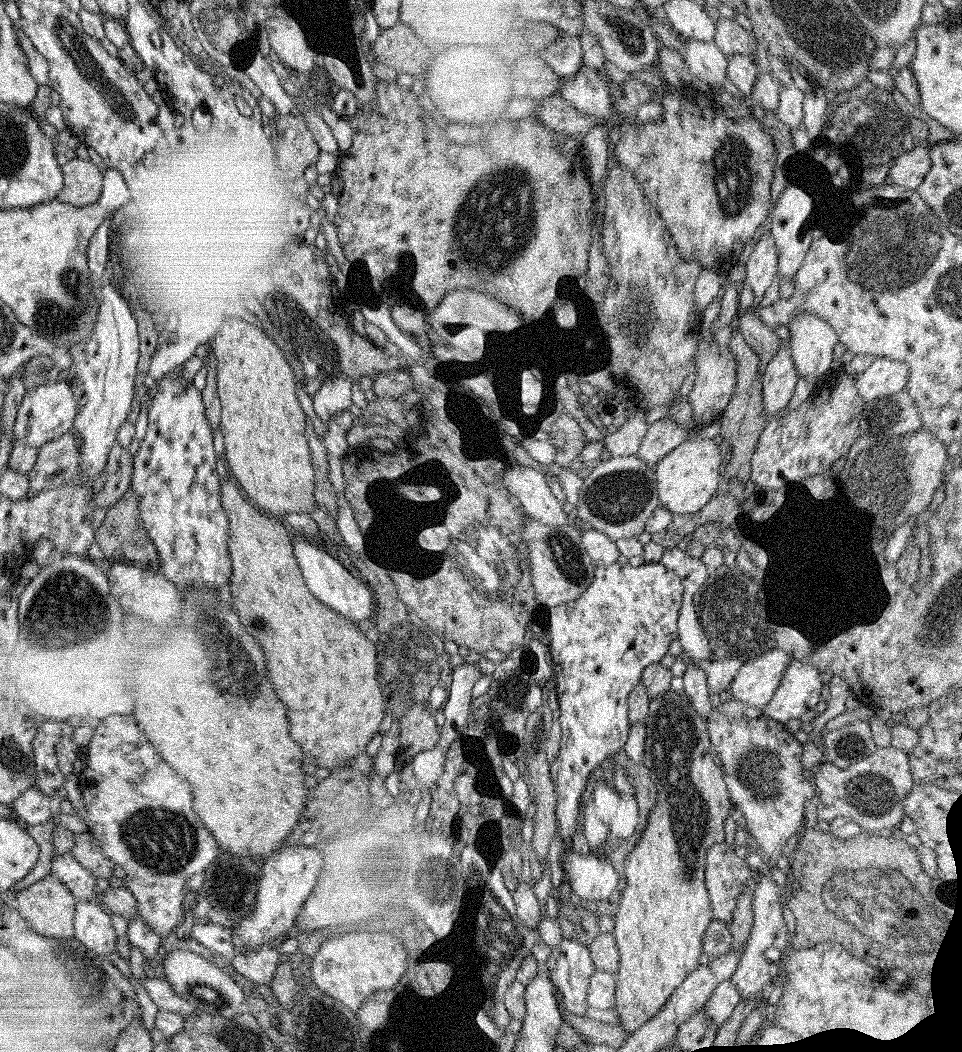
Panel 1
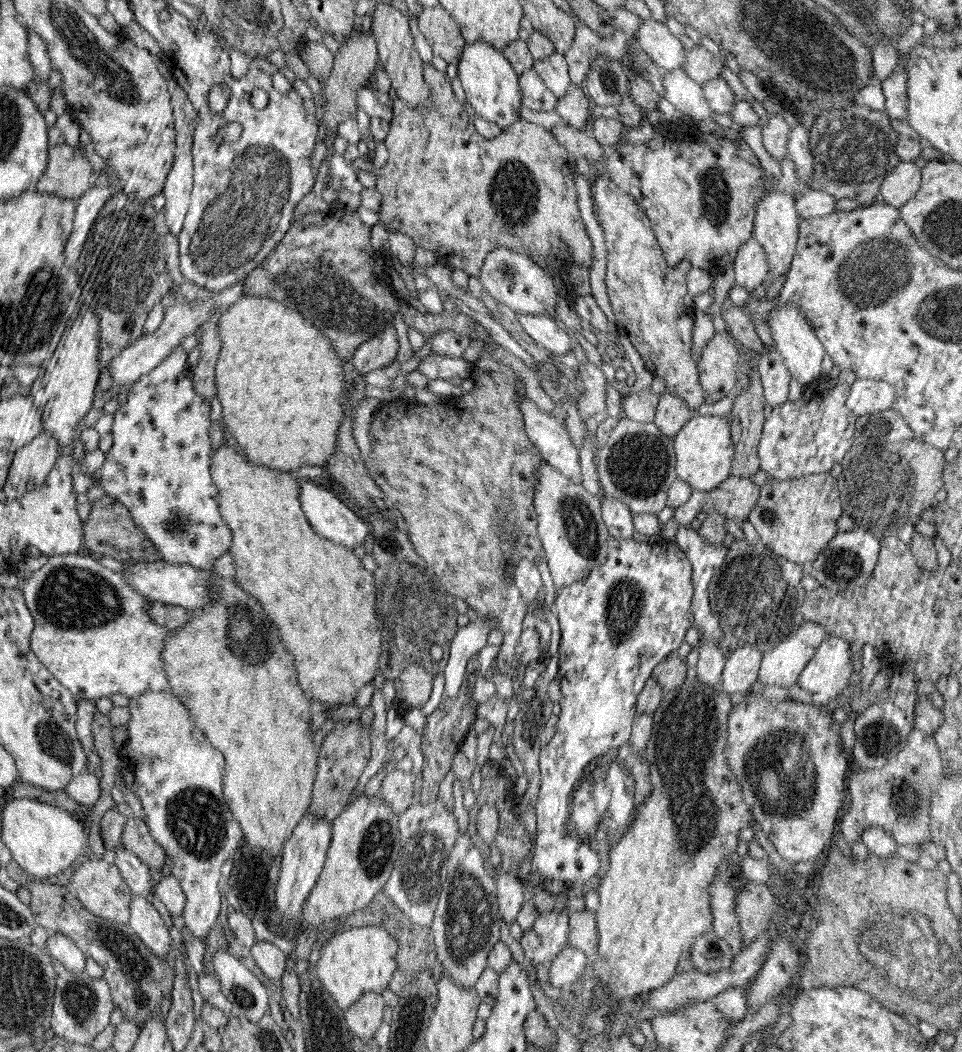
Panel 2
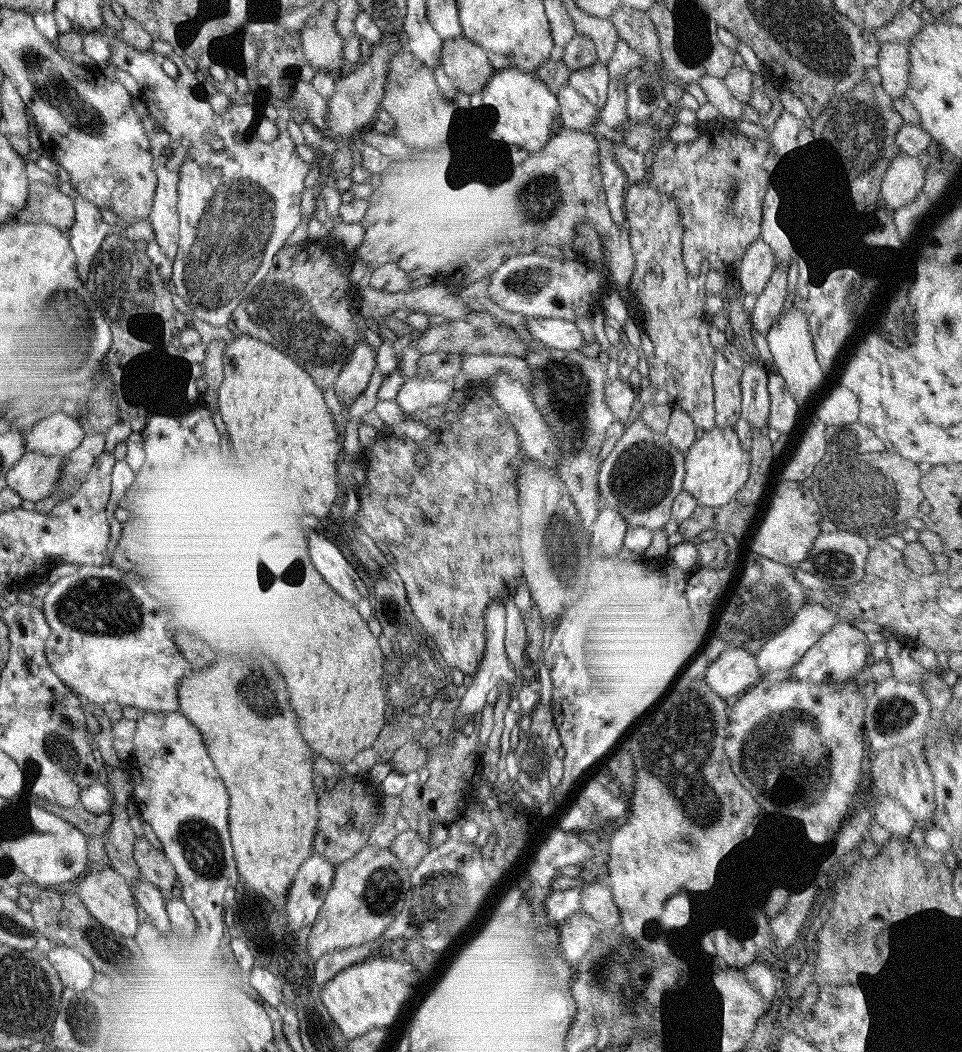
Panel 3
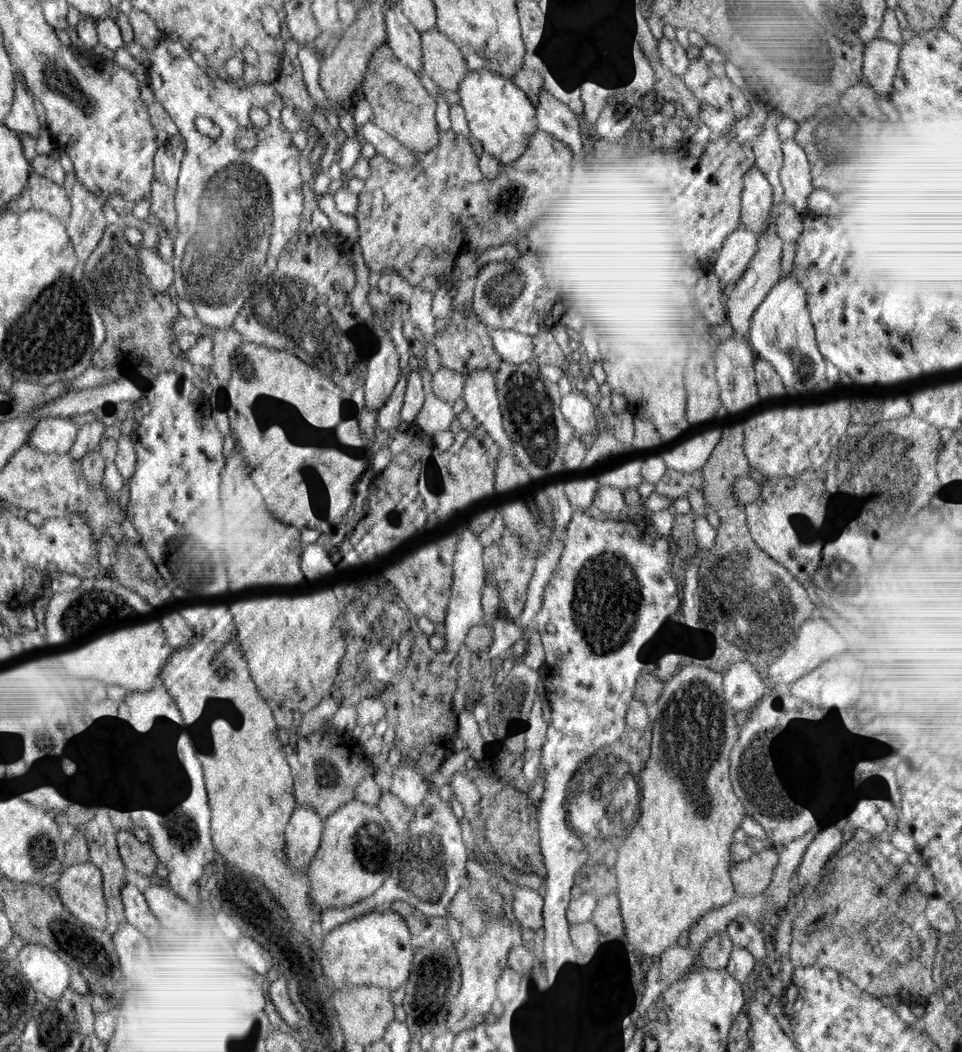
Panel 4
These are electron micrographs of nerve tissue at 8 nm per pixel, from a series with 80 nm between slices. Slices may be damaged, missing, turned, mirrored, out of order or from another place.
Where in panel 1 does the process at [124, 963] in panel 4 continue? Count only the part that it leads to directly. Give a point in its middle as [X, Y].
[94, 927]

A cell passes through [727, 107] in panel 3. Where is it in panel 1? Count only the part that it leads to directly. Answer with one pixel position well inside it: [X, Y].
[707, 61]

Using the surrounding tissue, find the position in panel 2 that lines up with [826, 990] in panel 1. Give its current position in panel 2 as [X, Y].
[849, 1034]

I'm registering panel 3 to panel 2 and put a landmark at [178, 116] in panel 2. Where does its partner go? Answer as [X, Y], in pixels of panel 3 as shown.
[157, 153]

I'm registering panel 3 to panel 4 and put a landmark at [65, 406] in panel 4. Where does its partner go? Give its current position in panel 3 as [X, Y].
[78, 406]

